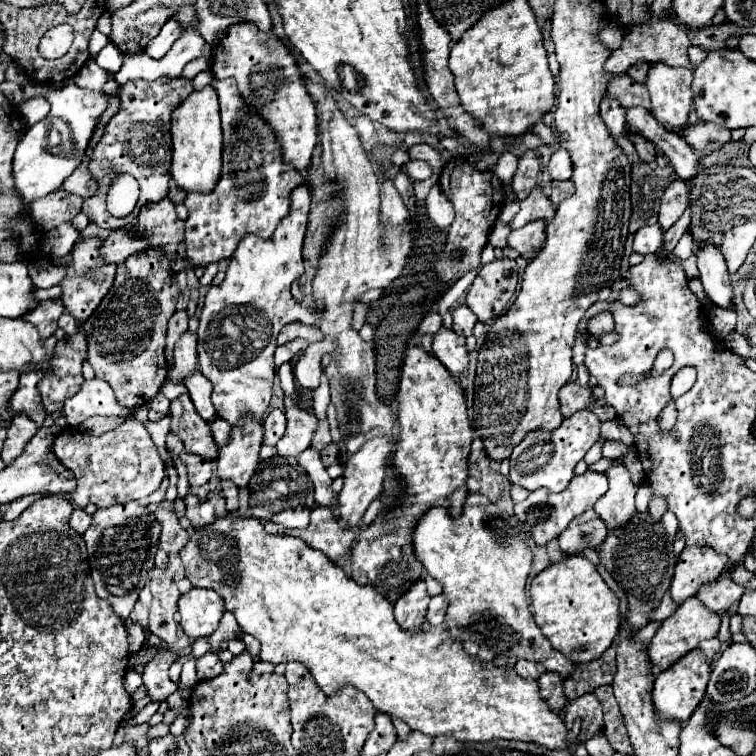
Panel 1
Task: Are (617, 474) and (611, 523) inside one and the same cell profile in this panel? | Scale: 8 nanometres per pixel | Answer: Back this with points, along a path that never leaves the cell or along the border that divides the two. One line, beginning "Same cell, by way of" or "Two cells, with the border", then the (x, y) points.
Same cell, by way of (610, 499)

